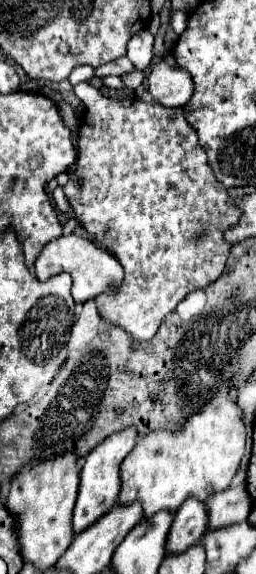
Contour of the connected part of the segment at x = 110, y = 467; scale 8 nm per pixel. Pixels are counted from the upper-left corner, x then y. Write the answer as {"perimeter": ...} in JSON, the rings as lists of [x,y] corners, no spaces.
{"perimeter":[[[125,428],[115,432],[113,436],[107,436],[107,440],[103,440],[101,444],[97,444],[97,448],[93,448],[87,458],[85,458],[85,466],[81,470],[81,484],[79,484],[79,496],[77,496],[77,504],[75,504],[75,512],[73,512],[73,528],[75,534],[83,532],[87,526],[91,526],[93,522],[97,522],[103,514],[107,514],[113,504],[119,498],[119,466],[125,460],[125,456],[131,452],[131,448],[137,444],[137,430],[135,428]]]}

